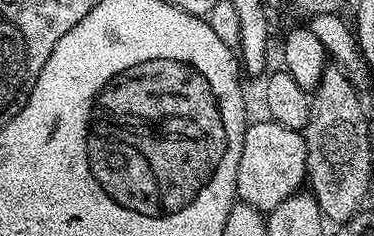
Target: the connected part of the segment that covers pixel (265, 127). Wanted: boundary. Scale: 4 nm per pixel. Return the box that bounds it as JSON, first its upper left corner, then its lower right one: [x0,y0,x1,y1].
[236,120,307,212]

